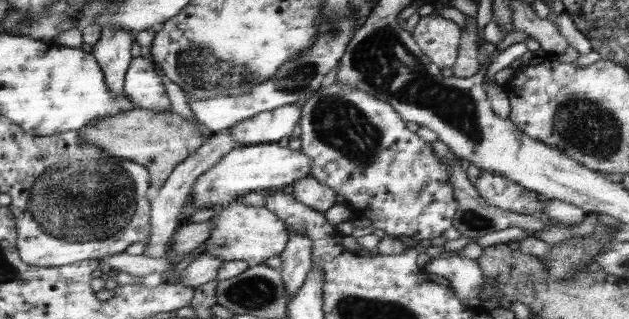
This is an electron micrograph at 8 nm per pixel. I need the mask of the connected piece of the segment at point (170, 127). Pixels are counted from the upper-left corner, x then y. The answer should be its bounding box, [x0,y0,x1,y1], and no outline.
[79,108,204,189]

